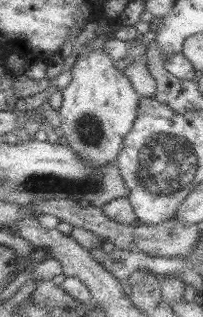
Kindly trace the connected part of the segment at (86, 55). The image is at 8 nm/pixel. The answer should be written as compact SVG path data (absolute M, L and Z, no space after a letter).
M85 44L77 54L71 70L71 80L62 90L58 114L62 131L62 143L66 144L94 169L100 165L113 165L121 150L123 138L130 132L137 115L139 96L131 88L131 83L117 70L114 61L101 47L91 50Z

